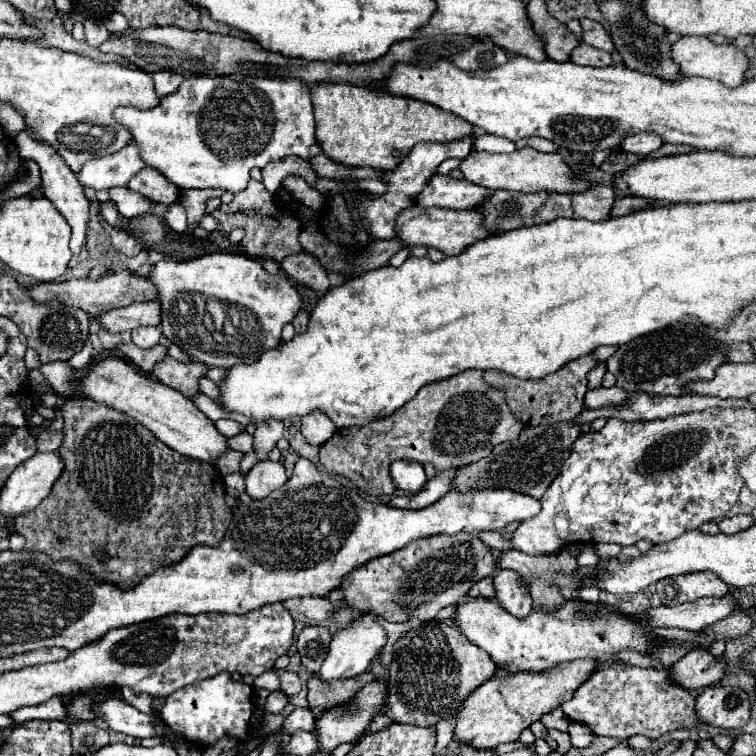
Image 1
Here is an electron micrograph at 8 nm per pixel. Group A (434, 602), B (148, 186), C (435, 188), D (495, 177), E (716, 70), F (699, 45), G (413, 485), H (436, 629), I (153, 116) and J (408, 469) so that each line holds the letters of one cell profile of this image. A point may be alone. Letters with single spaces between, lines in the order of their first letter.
A
B
C
D
E F
G J
H
I

